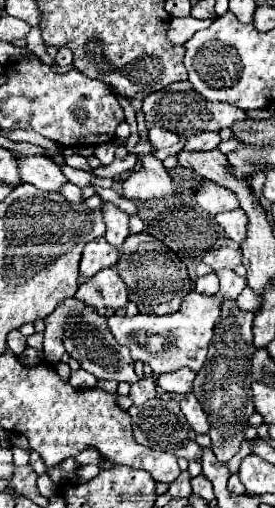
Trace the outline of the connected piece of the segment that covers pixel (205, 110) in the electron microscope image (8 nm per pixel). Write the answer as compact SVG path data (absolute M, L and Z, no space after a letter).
M179 81L169 85L163 91L155 91L143 99L143 113L147 127L163 127L175 131L181 137L191 137L201 131L219 131L223 127L231 127L233 121L245 119L245 113L239 107L227 103L215 103L203 99L189 81Z

